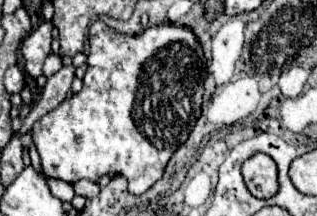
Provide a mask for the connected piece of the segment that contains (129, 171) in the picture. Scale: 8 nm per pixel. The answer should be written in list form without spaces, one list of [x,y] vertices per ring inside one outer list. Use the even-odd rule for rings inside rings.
[[[96,20],[90,26],[90,54],[84,86],[64,104],[44,114],[32,128],[34,146],[42,158],[46,178],[58,178],[74,184],[82,178],[98,182],[104,174],[120,174],[128,180],[130,194],[146,192],[162,178],[162,172],[174,150],[188,138],[202,106],[202,72],[206,58],[194,32],[186,26],[162,24],[144,30],[140,36],[124,36]]]

